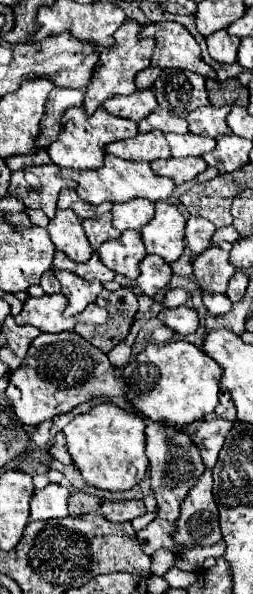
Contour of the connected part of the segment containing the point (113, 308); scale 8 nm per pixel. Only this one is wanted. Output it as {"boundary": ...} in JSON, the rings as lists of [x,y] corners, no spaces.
{"boundary":[[[120,288],[116,292],[102,290],[102,294],[96,298],[96,304],[108,310],[108,322],[104,326],[76,324],[74,332],[88,340],[92,346],[100,348],[102,352],[110,352],[128,336],[134,316],[138,312],[138,302],[132,290]]]}

